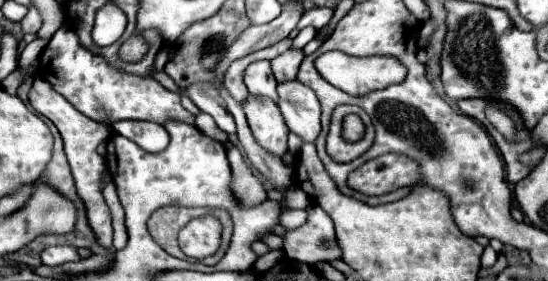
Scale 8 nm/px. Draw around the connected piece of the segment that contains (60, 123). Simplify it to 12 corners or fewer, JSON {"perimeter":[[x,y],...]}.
{"perimeter":[[42,77],[30,105],[64,139],[90,227],[112,247],[112,221],[102,195],[106,161],[96,147],[110,127],[76,111]]}

